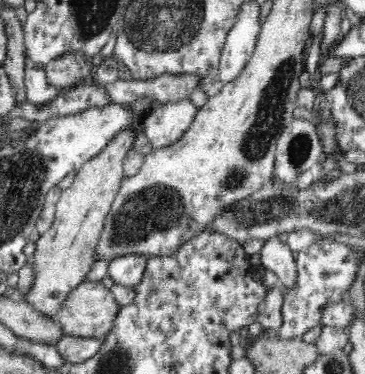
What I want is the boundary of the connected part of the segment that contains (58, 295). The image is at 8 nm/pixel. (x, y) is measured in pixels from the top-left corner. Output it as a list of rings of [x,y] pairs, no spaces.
[[[128,128],[126,132],[118,134],[112,144],[106,146],[98,156],[85,162],[85,165],[74,175],[74,180],[62,192],[58,201],[52,226],[43,234],[35,236],[36,244],[31,260],[33,277],[28,290],[22,294],[21,300],[27,302],[30,308],[47,322],[57,323],[58,314],[64,308],[64,302],[70,294],[84,284],[98,262],[98,248],[102,234],[106,230],[106,220],[112,210],[121,190],[123,160],[128,149],[134,143],[136,133]]]

